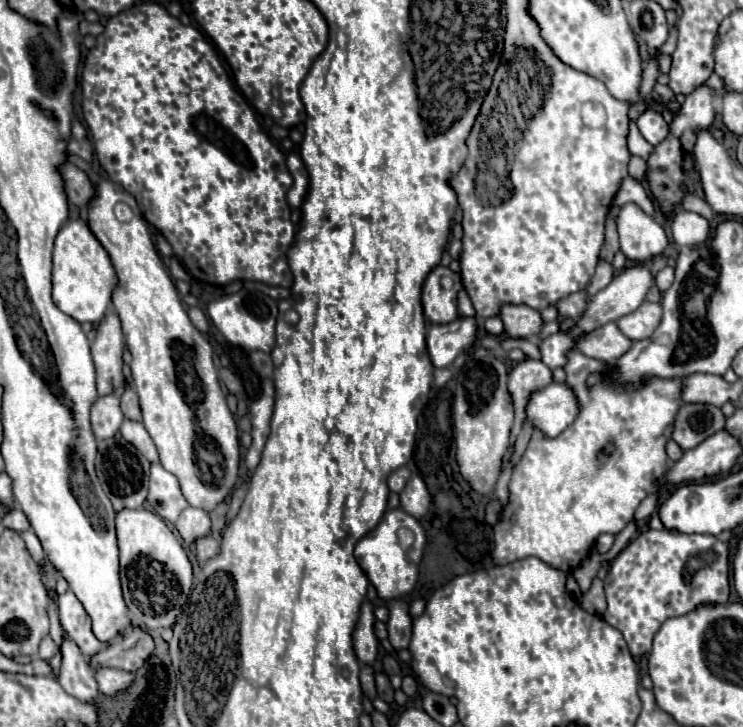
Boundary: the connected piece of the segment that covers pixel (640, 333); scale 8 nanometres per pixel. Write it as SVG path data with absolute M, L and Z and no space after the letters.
M642 302L642 308L634 310L630 316L622 316L622 320L618 320L618 328L632 340L644 340L650 338L652 332L658 328L662 318L662 306L660 304L652 304L652 302Z

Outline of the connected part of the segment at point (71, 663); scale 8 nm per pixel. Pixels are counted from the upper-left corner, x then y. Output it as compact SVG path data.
M62 634L60 654L62 654L62 666L58 674L60 686L70 696L82 702L94 702L100 696L98 684L94 680L94 670L88 666L88 658L82 656L78 646L66 634Z

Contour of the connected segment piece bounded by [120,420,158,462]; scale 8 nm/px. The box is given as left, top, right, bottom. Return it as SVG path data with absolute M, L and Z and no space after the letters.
M124 420L122 428L120 428L120 434L130 442L134 444L144 456L146 460L150 462L158 462L158 452L156 452L156 446L148 434L148 430L144 428L142 422L134 422L134 420Z

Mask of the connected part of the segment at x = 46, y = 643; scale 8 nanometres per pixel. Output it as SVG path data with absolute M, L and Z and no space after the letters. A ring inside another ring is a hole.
M46 636L46 638L40 642L40 652L38 652L38 656L44 658L44 660L50 660L50 658L54 658L56 654L58 654L58 646L54 644L54 640L52 640L50 636Z

